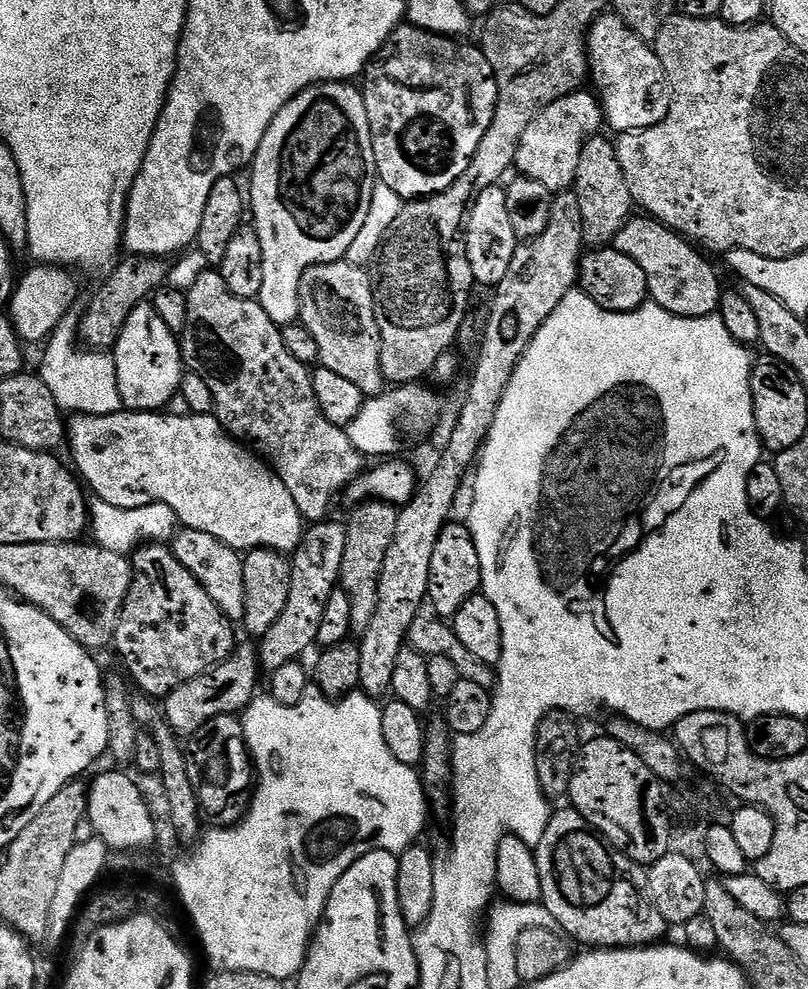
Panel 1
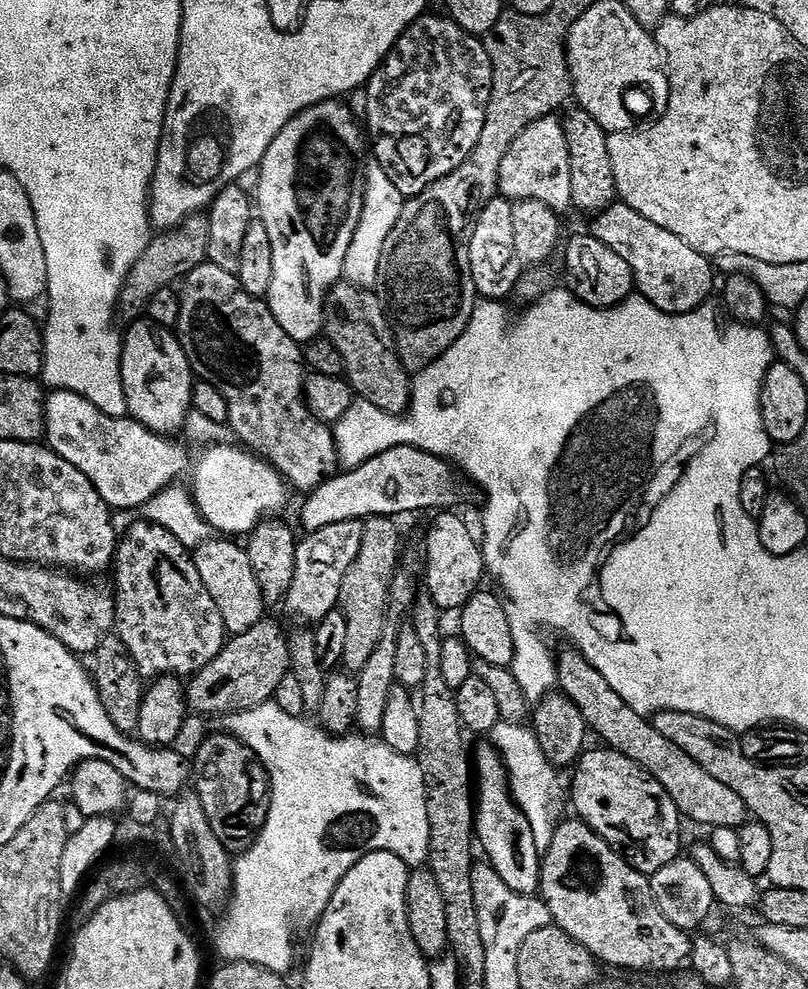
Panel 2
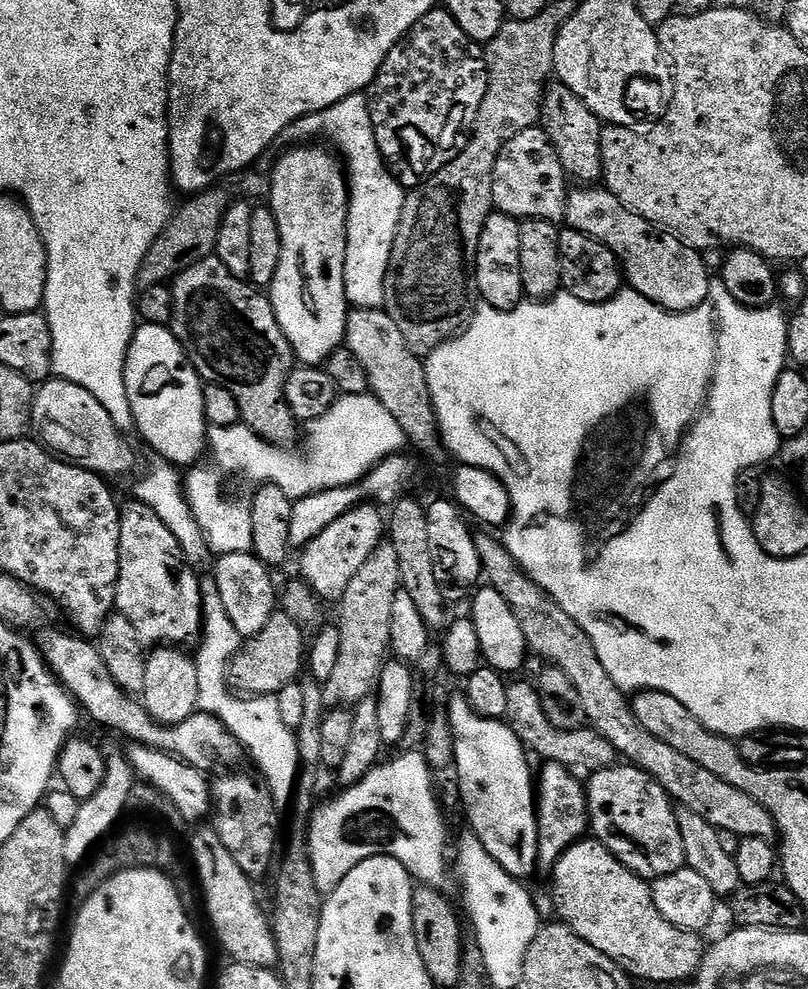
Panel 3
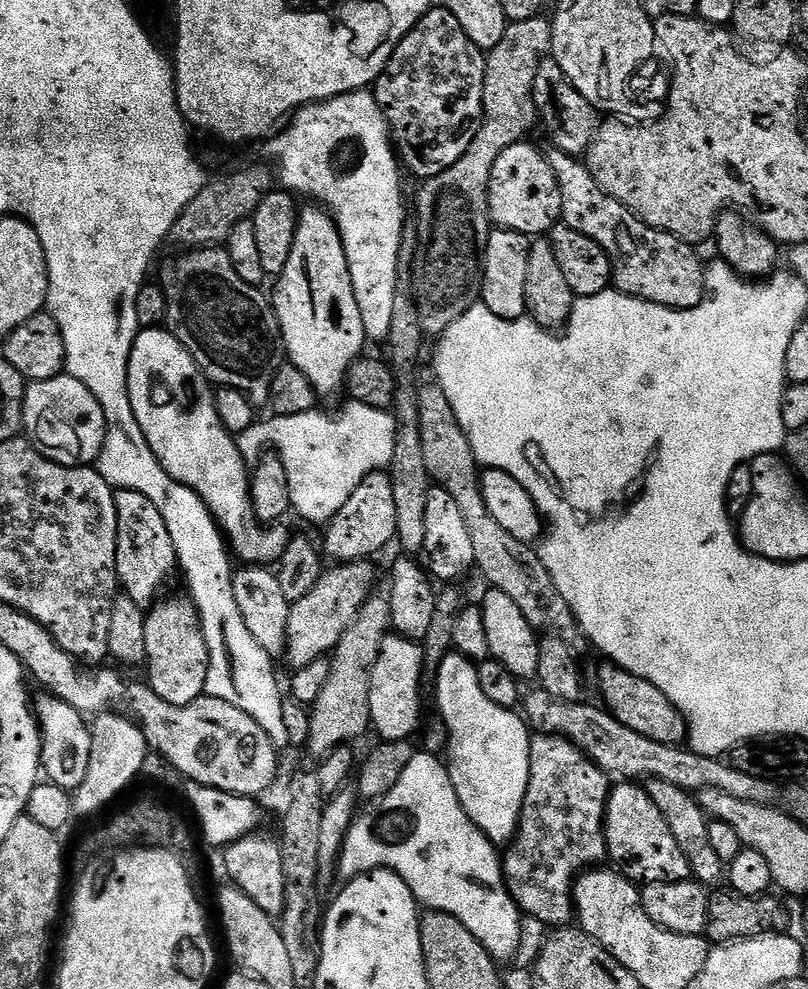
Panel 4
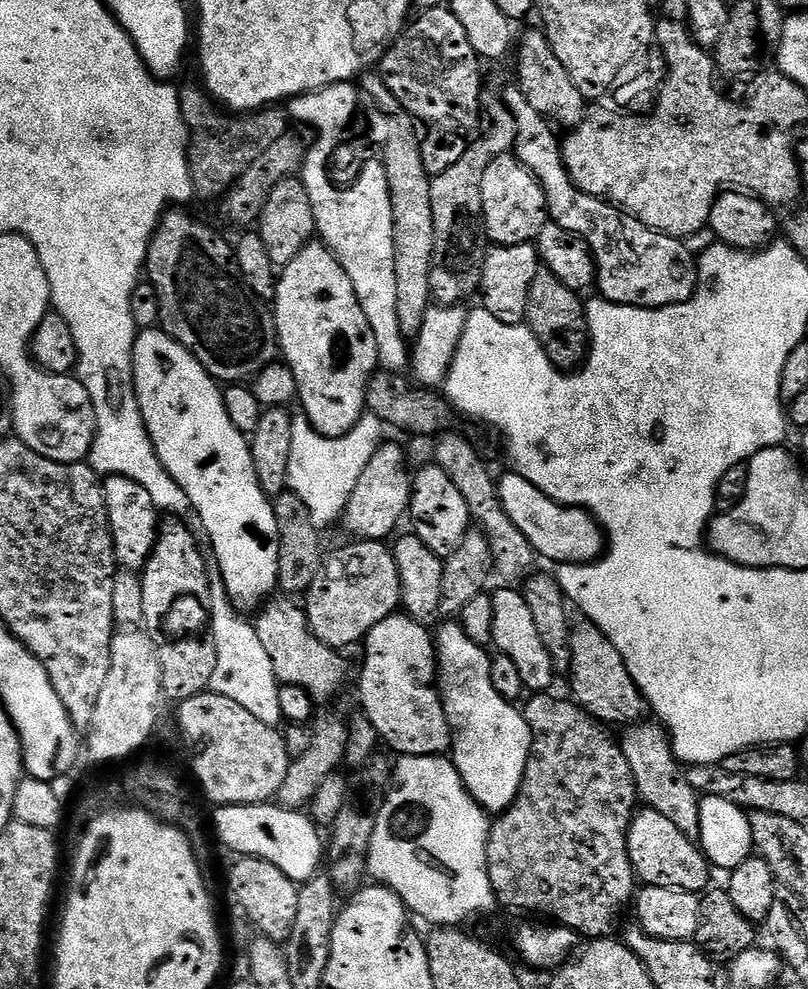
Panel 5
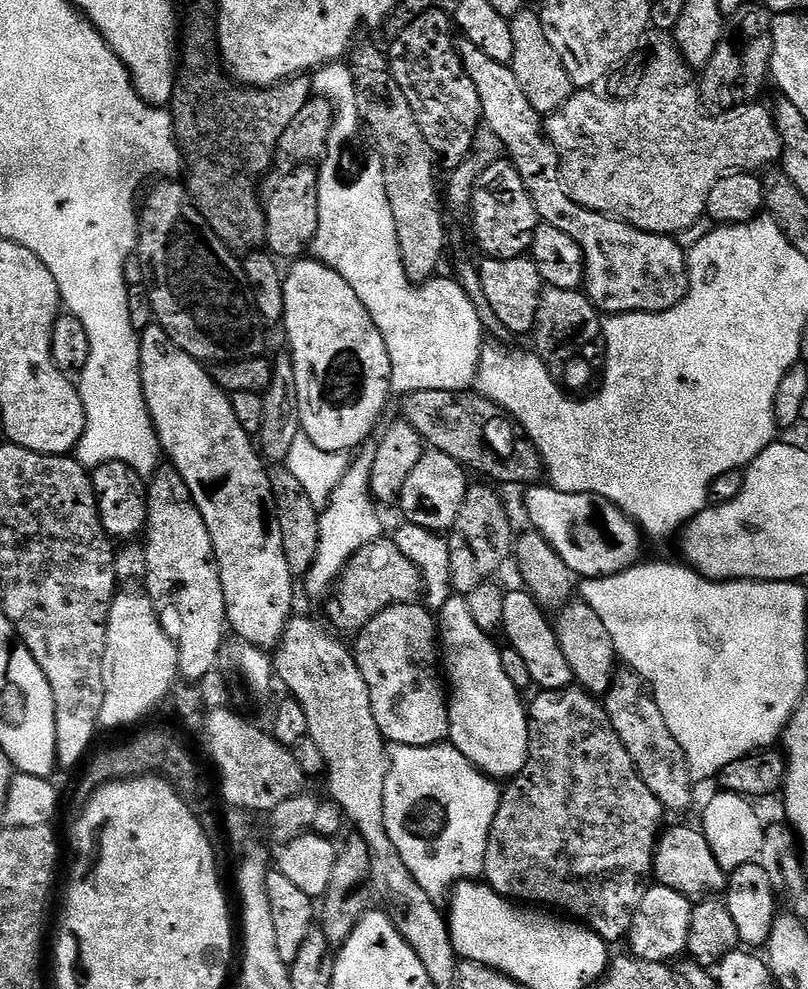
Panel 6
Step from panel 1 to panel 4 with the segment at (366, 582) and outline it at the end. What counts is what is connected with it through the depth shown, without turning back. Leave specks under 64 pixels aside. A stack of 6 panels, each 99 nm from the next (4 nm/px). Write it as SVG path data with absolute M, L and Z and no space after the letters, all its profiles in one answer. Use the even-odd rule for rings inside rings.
M373 594L368 597L362 610L342 634L338 646L330 653L332 665L330 678L322 686L322 694L310 705L310 734L306 751L315 758L323 758L335 748L347 745L348 740L356 740L364 731L369 731L372 715L370 714L370 682L378 650L382 646L390 628L390 606L384 594Z

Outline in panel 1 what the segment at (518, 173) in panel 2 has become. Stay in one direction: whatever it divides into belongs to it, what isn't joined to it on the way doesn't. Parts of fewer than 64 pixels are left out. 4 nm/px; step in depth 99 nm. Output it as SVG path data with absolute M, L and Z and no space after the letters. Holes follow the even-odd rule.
M581 90L562 97L543 108L530 122L530 126L526 126L526 134L522 134L516 151L515 171L534 182L542 182L542 186L549 188L553 194L571 189L576 183L584 144L589 136L597 135L605 124L604 110L600 107L595 91Z

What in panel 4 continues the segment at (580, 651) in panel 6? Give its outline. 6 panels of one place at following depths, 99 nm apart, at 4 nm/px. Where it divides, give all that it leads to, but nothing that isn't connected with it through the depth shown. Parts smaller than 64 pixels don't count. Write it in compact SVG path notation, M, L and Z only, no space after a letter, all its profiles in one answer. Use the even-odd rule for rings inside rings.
M604 662L596 672L596 684L600 687L603 707L611 712L612 717L622 726L634 730L634 734L642 734L654 742L683 745L688 740L688 723L683 714L646 678L638 678L634 674L623 671L618 665Z

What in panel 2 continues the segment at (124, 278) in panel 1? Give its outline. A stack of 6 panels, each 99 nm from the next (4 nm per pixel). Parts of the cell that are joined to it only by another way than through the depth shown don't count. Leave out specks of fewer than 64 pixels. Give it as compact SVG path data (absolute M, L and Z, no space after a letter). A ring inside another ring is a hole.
M205 213L188 216L182 221L179 228L164 230L153 235L146 250L142 250L138 262L134 262L134 266L128 272L126 282L122 286L118 305L119 315L121 312L128 322L141 319L148 311L150 298L154 298L154 294L158 294L158 290L175 285L181 278L189 276L198 265L207 261L209 238L210 226Z

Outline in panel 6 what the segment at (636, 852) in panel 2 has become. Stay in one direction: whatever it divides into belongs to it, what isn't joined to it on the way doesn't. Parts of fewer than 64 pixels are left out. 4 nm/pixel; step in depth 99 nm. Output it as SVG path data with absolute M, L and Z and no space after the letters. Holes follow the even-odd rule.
M696 826L670 828L656 841L656 853L652 859L655 883L659 887L674 890L693 902L719 897L727 889L728 876L714 858L701 829Z

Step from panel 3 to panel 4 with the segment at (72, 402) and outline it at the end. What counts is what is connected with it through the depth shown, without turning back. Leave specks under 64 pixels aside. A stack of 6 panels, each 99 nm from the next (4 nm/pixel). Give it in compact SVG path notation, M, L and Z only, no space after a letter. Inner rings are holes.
M67 374L38 380L25 387L23 431L46 458L71 468L95 465L108 436L106 418L98 398L94 398L82 382Z

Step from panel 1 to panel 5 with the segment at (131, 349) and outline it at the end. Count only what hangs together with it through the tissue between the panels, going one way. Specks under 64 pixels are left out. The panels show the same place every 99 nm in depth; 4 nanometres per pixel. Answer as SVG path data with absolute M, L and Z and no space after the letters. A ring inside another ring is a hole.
M159 327L143 329L137 335L132 347L132 373L138 406L154 450L170 478L182 486L191 511L196 511L212 543L212 552L220 567L219 583L224 585L224 591L237 613L255 613L278 588L280 535L278 518L272 509L273 501L264 493L262 486L258 486L258 474L254 474L249 437L230 422L221 385L200 365L198 358L190 354L190 350L183 348Z

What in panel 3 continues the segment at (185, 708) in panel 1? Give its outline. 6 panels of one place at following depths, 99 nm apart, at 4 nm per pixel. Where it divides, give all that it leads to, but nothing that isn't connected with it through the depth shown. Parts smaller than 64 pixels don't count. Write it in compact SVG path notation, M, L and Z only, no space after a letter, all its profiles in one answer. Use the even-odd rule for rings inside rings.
M283 611L273 612L268 618L266 630L245 639L241 643L240 651L231 657L226 677L229 685L237 693L251 698L271 696L282 691L285 684L293 683L301 675L306 664L306 638L304 642L304 636L300 632L303 632L301 625L285 616Z

